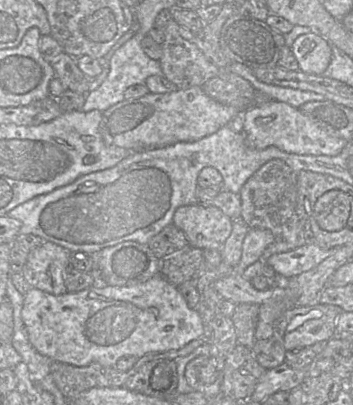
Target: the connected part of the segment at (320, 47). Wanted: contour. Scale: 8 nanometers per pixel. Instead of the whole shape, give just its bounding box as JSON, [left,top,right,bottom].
[291,32,332,75]

